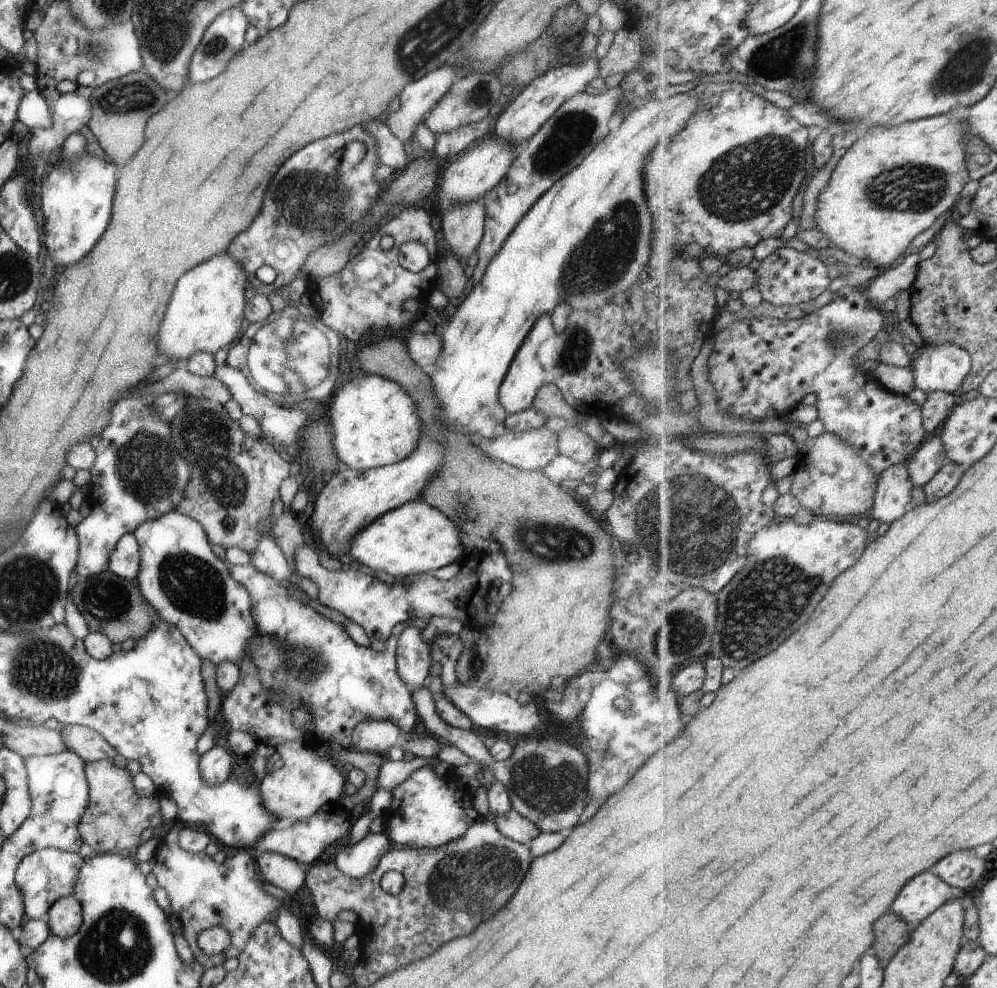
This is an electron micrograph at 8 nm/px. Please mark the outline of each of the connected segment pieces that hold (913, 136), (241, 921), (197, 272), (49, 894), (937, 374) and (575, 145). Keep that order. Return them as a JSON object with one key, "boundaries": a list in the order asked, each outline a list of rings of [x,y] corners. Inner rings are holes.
{"boundaries":[[[[937,115],[900,127],[871,127],[856,141],[836,164],[828,186],[819,194],[815,223],[837,246],[877,267],[891,267],[910,252],[909,244],[935,220],[949,212],[959,201],[965,184],[972,180],[966,162],[968,135],[973,134],[967,119]]],[[[174,821],[170,823],[166,833],[162,836],[155,854],[152,858],[155,860],[151,866],[152,875],[156,878],[157,884],[167,894],[171,910],[171,918],[179,918],[183,926],[182,936],[187,941],[192,952],[194,960],[197,961],[204,969],[214,966],[221,966],[222,962],[229,957],[236,957],[245,948],[248,938],[252,931],[263,921],[271,921],[277,918],[278,909],[284,907],[286,900],[279,900],[262,889],[262,879],[256,868],[255,854],[246,850],[233,850],[227,858],[221,863],[215,863],[212,857],[205,854],[204,851],[192,853],[184,851],[178,847],[178,832],[183,828],[181,822]],[[212,926],[223,927],[230,936],[230,944],[225,947],[223,952],[214,955],[206,955],[197,946],[198,934]]],[[[226,250],[185,272],[175,284],[165,318],[159,326],[157,348],[160,360],[173,358],[176,363],[184,360],[180,361],[184,364],[197,351],[213,353],[218,348],[231,344],[233,338],[239,334],[243,322],[243,289],[249,283],[241,263],[233,260]]],[[[53,847],[37,849],[24,856],[15,869],[14,881],[22,894],[25,914],[30,919],[46,918],[49,907],[55,900],[72,894],[77,871],[83,861],[77,853]]],[[[955,343],[924,344],[922,353],[912,361],[912,373],[915,375],[916,388],[929,394],[935,391],[959,395],[961,385],[972,371],[972,356]]],[[[619,85],[598,95],[590,95],[585,91],[573,93],[525,140],[523,148],[512,160],[501,180],[498,180],[497,184],[494,184],[482,196],[486,213],[482,237],[476,246],[478,260],[471,274],[473,284],[482,277],[487,263],[503,244],[505,237],[537,198],[569,169],[577,166],[584,156],[588,155],[591,149],[605,138],[609,132],[607,121],[615,113],[623,98],[623,91]]]]}

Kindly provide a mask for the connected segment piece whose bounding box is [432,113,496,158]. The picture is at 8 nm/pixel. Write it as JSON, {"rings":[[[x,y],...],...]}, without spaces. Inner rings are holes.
{"rings":[[[494,113],[487,114],[477,122],[459,125],[454,129],[436,134],[432,150],[439,158],[453,156],[459,150],[467,150],[464,148],[469,146],[471,142],[477,142],[495,121]]]}

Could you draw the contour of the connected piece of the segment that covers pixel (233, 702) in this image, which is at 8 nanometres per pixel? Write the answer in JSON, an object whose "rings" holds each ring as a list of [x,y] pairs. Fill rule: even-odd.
{"rings":[[[253,563],[227,564],[227,568],[229,574],[249,593],[256,639],[250,642],[248,651],[241,655],[238,681],[221,699],[220,709],[221,714],[225,716],[225,728],[247,732],[255,736],[258,744],[274,748],[285,741],[302,741],[311,750],[324,742],[337,742],[343,749],[351,749],[351,714],[359,712],[371,721],[389,721],[402,733],[410,735],[409,730],[413,728],[413,722],[417,720],[418,714],[414,709],[411,692],[396,669],[396,632],[384,640],[382,651],[373,650],[368,646],[362,647],[345,632],[342,624],[329,620],[309,605],[290,597],[287,589],[281,586],[279,581],[259,572]],[[276,691],[282,693],[282,699],[270,700],[270,696],[273,697]],[[299,707],[305,707],[310,712],[310,719],[302,725],[294,725],[292,712]]]}

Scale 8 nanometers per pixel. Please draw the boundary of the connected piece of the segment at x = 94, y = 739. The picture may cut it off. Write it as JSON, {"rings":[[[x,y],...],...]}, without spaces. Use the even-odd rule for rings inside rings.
{"rings":[[[62,725],[59,730],[64,746],[84,761],[113,759],[115,749],[94,730],[81,725]]]}

